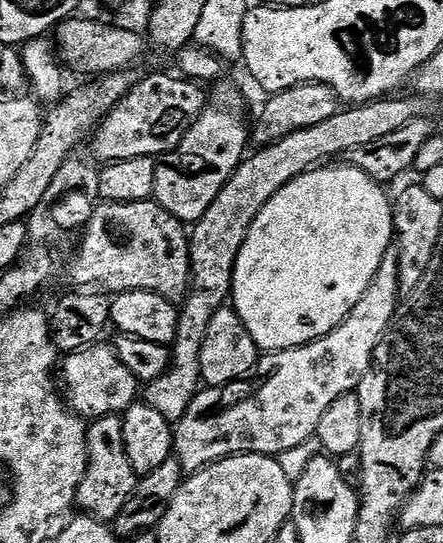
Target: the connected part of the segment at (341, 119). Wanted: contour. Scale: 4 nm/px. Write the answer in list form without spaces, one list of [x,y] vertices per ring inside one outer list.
[[[393,95],[388,99],[365,101],[361,105],[342,108],[335,115],[331,115],[331,119],[323,119],[323,123],[315,123],[315,127],[303,127],[303,131],[295,131],[282,141],[260,146],[256,151],[253,151],[257,153],[250,152],[242,160],[240,167],[231,175],[231,179],[227,179],[223,191],[219,191],[219,195],[215,195],[215,203],[211,203],[211,207],[207,207],[207,211],[203,211],[203,215],[192,226],[189,233],[189,291],[185,300],[180,302],[177,310],[177,330],[171,346],[169,366],[163,375],[159,375],[159,379],[148,382],[143,389],[144,404],[155,407],[155,411],[159,411],[159,415],[163,415],[163,419],[167,419],[170,423],[176,423],[179,419],[183,419],[183,415],[187,415],[187,407],[191,407],[191,403],[202,388],[199,355],[203,351],[203,335],[207,335],[207,327],[211,323],[215,311],[226,308],[227,302],[230,300],[233,292],[235,263],[239,259],[239,251],[243,247],[249,234],[249,228],[255,223],[259,211],[293,178],[302,177],[310,169],[324,166],[326,163],[340,158],[337,157],[340,153],[341,156],[347,155],[351,151],[355,151],[355,147],[363,147],[367,143],[387,139],[387,135],[395,135],[395,131],[399,131],[399,127],[403,127],[403,123],[411,123],[411,119],[422,116],[426,112],[426,102],[420,96],[401,96]]]

